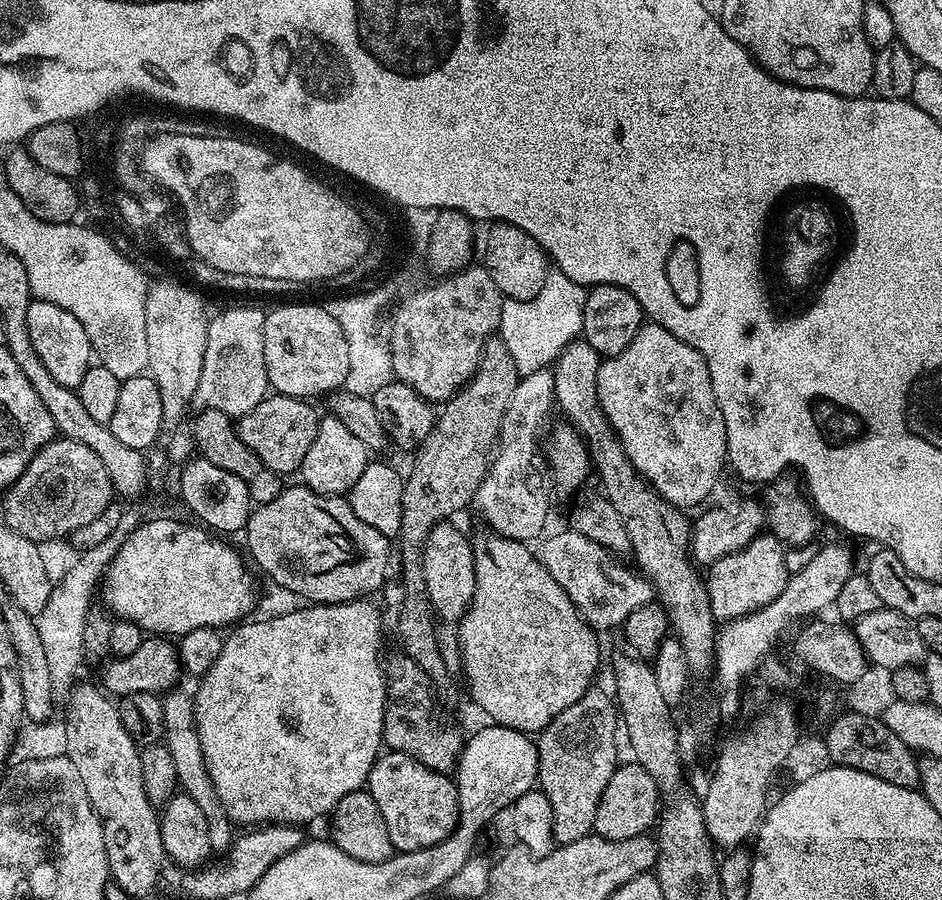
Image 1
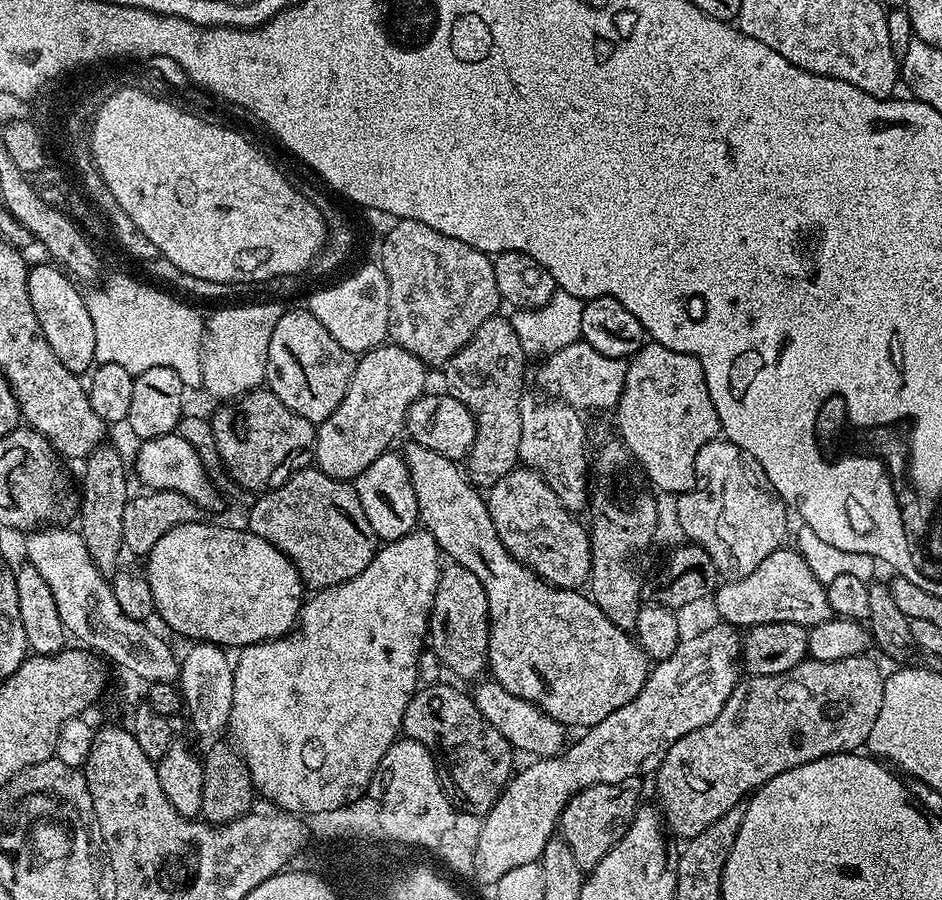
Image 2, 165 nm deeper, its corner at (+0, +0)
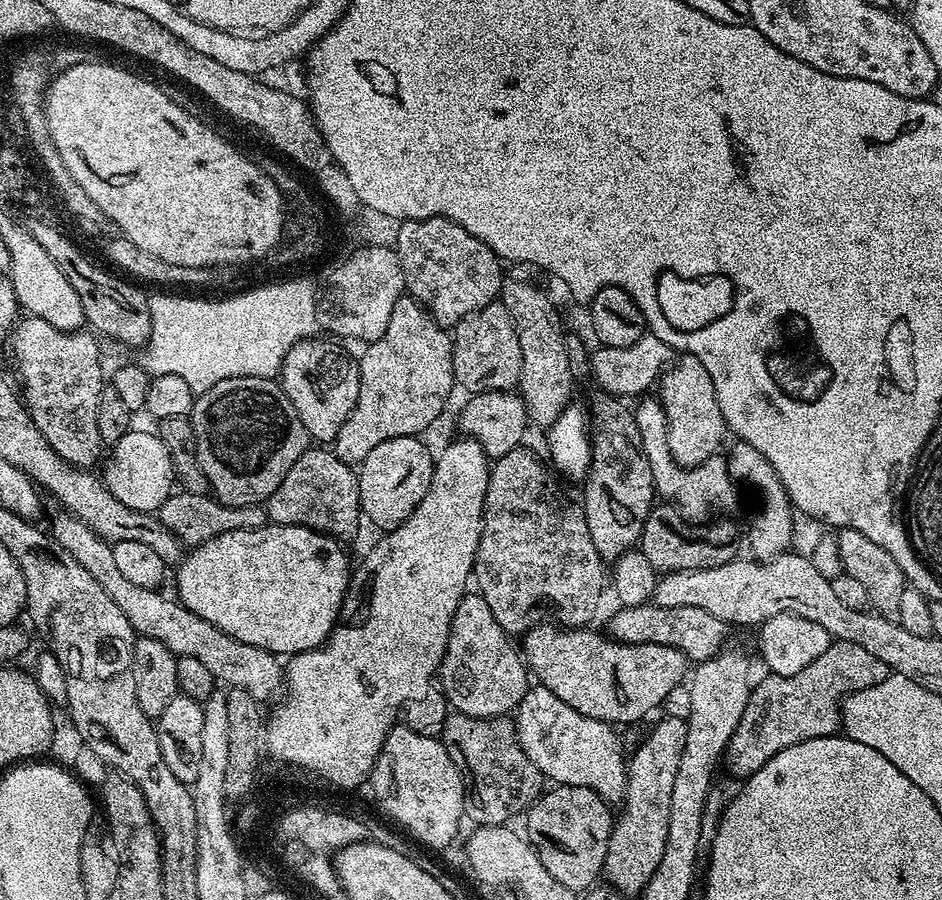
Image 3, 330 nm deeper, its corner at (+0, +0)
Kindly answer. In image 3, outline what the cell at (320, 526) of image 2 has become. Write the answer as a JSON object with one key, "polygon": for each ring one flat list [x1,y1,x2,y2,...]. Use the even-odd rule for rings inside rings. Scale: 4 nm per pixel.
{"polygon":[[309,446,290,466,282,486,266,502,269,521,274,524,297,524,337,538,345,538,362,524,360,477,353,465,342,462,335,451,324,446]]}

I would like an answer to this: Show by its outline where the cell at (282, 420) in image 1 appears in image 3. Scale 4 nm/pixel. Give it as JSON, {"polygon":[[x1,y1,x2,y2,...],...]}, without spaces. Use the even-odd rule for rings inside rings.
{"polygon":[[266,376,226,378,210,386,210,390,193,399,190,419,202,474,206,474,211,495,226,506,263,505,282,486,282,478,286,478,290,466,310,446,310,437,306,426,302,426,302,418,298,418,298,410,290,406,290,398,286,398,279,383]]}

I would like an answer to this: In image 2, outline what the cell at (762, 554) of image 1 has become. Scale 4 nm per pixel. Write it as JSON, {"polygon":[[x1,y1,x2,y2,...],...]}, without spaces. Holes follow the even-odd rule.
{"polygon":[[727,438,711,440,698,450,696,459,696,484,688,492,679,493,676,500,676,520,685,532,687,539,699,544,710,554,717,573,728,580,740,580,758,567,776,548,785,543,784,531,788,528,789,509,784,499,774,490,766,470,758,466,754,454,746,454,742,446,730,442]]}

